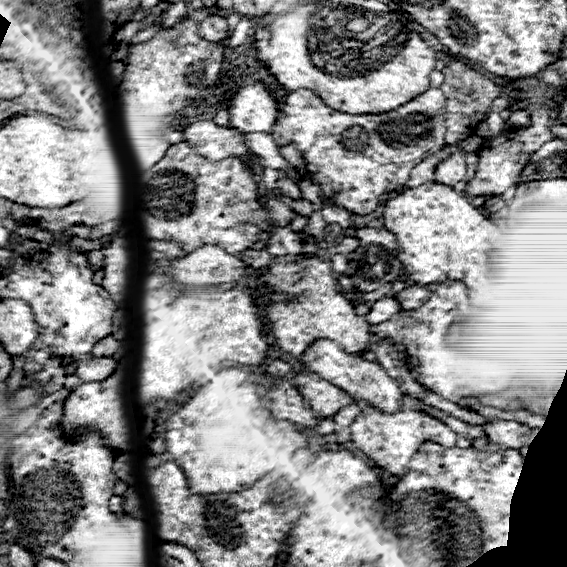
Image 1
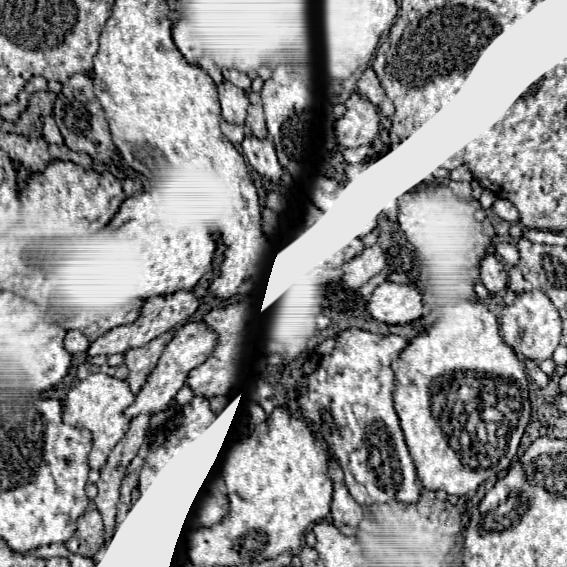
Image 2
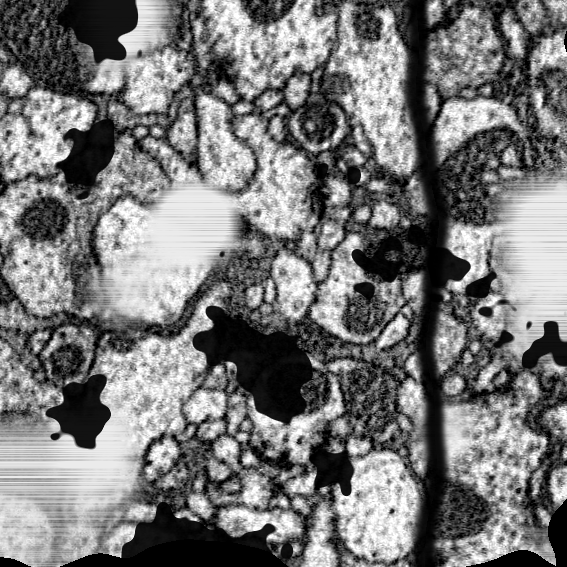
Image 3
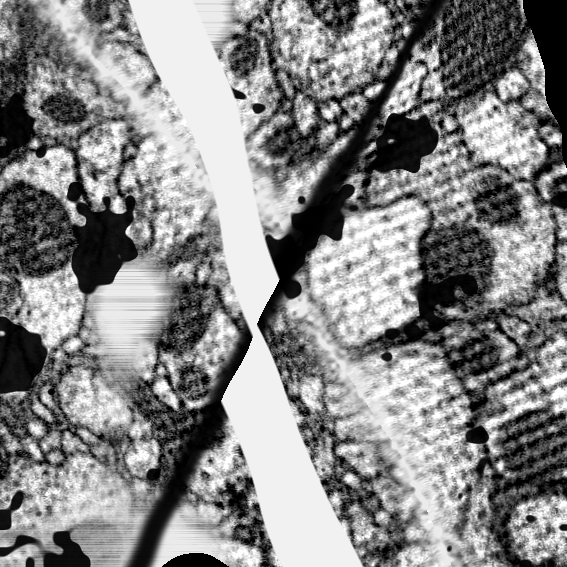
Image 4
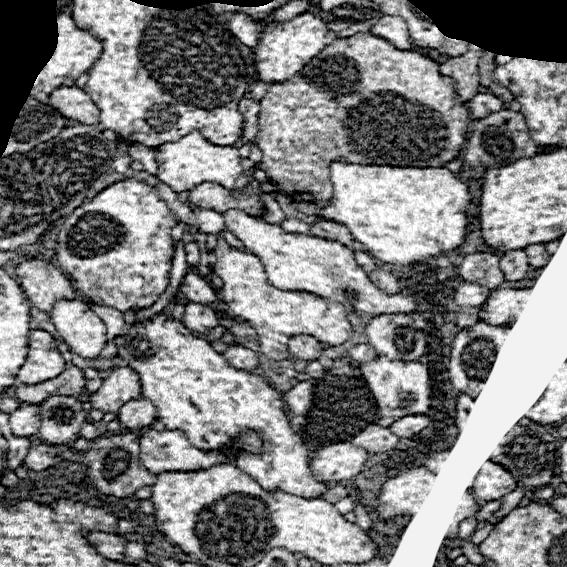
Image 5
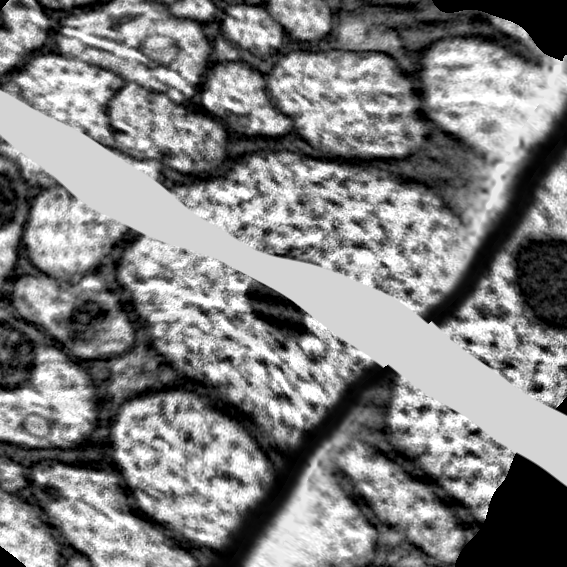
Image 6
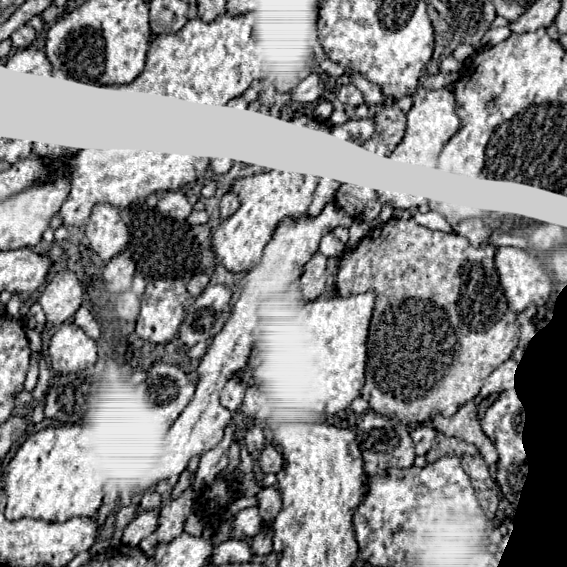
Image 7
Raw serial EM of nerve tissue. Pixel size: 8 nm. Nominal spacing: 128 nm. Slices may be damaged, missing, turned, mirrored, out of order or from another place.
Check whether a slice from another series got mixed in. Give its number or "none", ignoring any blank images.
6

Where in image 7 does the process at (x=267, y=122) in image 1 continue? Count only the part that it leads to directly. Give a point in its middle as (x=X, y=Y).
(x=108, y=235)

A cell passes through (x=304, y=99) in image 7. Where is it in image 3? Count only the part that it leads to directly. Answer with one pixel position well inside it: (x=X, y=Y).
(x=296, y=91)

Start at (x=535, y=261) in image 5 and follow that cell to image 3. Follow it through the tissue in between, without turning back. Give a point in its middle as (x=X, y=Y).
(x=209, y=430)

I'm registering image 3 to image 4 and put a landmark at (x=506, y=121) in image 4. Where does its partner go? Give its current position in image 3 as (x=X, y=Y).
(x=23, y=124)

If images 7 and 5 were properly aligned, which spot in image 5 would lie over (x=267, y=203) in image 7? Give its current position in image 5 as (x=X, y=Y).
(x=275, y=306)

